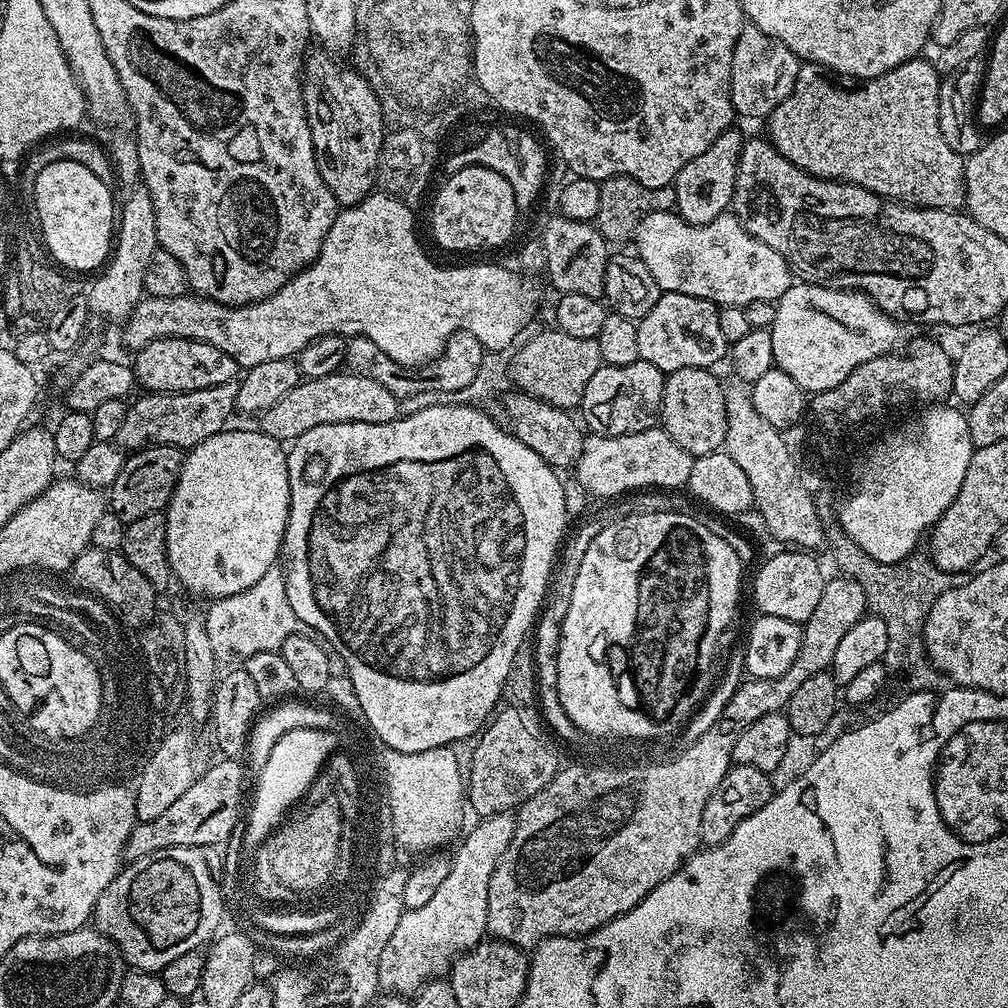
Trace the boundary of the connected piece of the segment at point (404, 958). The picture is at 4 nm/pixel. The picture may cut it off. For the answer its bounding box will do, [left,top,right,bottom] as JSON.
[378,812,516,998]

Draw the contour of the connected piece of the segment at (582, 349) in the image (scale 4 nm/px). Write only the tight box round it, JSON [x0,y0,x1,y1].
[510,330,602,409]

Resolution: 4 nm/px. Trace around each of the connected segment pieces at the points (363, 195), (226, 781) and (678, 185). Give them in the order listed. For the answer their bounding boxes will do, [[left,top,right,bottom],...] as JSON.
[[300,51,386,209],[126,758,245,861],[674,126,746,224]]

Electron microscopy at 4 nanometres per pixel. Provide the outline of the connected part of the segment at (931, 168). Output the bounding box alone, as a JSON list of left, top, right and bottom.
[766,59,966,209]

